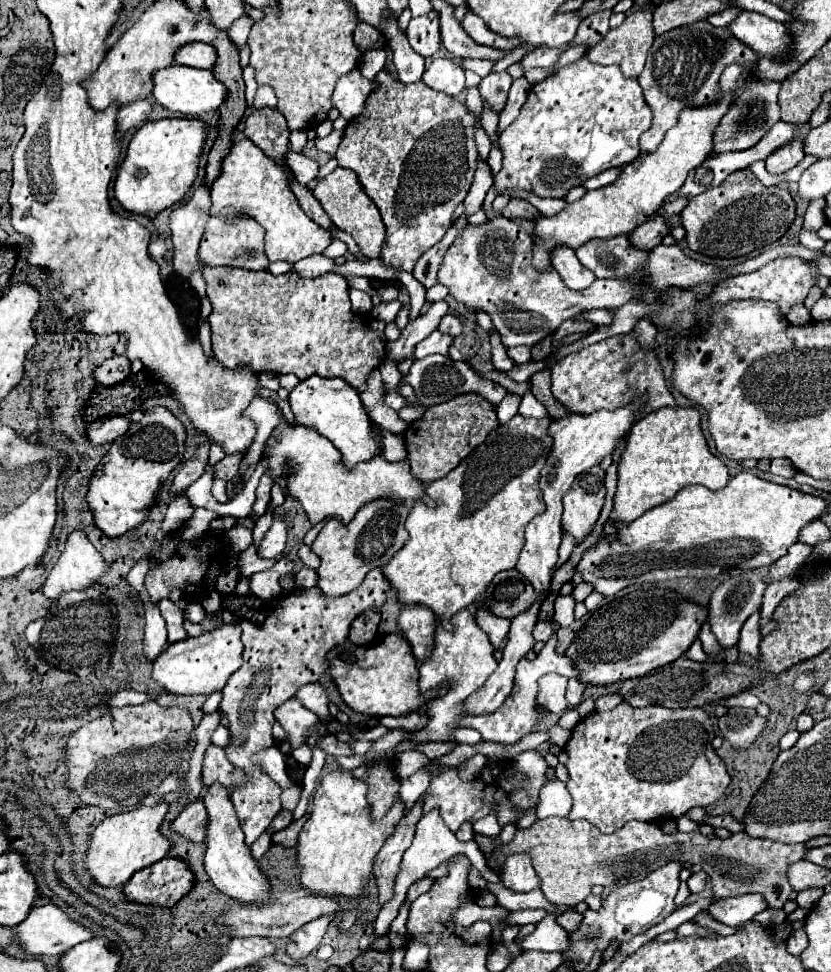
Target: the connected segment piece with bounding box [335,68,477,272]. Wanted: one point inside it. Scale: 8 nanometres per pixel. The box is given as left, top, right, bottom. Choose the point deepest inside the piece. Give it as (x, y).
(412, 147)

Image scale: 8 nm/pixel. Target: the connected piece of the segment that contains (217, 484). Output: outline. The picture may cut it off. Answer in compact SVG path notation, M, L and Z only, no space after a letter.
M215 480L213 482L213 490L211 490L211 494L215 496L215 500L217 502L221 502L221 504L225 504L225 502L229 502L231 498L227 496L227 486L225 486L225 480Z

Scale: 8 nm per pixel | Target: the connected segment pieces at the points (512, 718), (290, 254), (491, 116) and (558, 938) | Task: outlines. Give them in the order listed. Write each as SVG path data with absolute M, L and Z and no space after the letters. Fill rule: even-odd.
M554 633L550 640L545 644L543 648L543 655L539 655L535 661L527 660L525 656L517 662L517 668L515 668L515 684L517 684L517 690L513 692L513 696L507 698L507 702L493 714L489 716L465 716L459 720L459 726L469 726L469 728L475 728L481 732L483 740L491 740L491 742L501 742L501 744L513 744L517 742L521 736L529 734L531 732L531 726L535 724L537 720L537 710L535 710L535 696L537 696L537 680L543 676L543 674L549 674L549 672L555 672L555 674L561 674L561 676L577 676L577 670L573 668L573 664L569 664L569 658L567 656L561 656L561 654L555 654L554 647L557 643L557 635Z
M243 138L231 146L229 156L223 160L221 176L211 186L210 197L213 206L211 214L223 212L231 216L233 212L241 210L253 216L265 230L265 252L271 262L275 260L289 260L297 262L311 254L323 252L331 244L329 230L315 224L297 204L287 180L285 168L277 166L261 148L257 148L249 138Z
M483 106L483 128L491 140L497 140L497 114Z
M547 914L545 922L541 920L533 934L525 938L517 938L515 942L523 950L541 950L541 952L559 952L559 954L567 952L571 946L569 934L561 926L557 926L555 914Z

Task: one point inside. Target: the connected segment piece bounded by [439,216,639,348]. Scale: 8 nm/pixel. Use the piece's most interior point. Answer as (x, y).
(489, 267)

